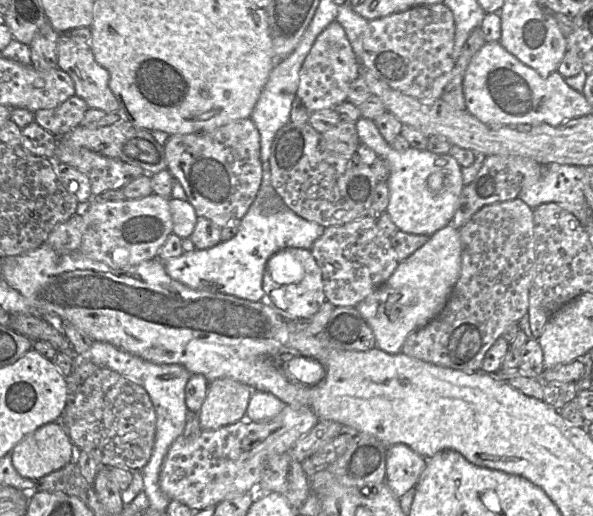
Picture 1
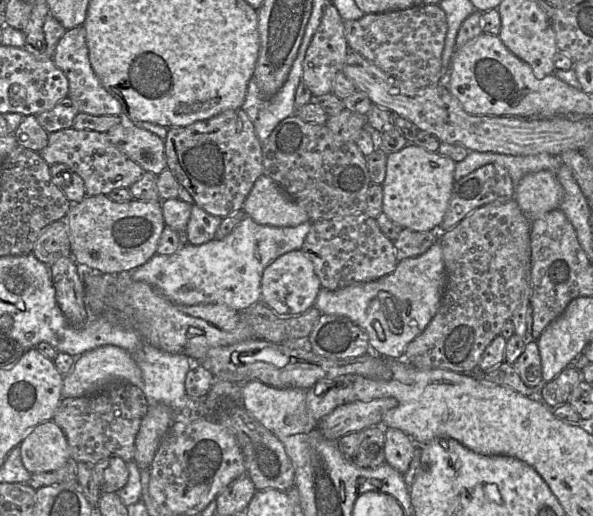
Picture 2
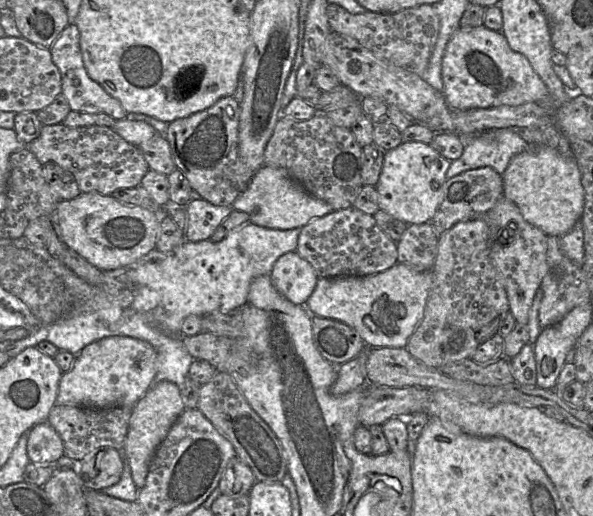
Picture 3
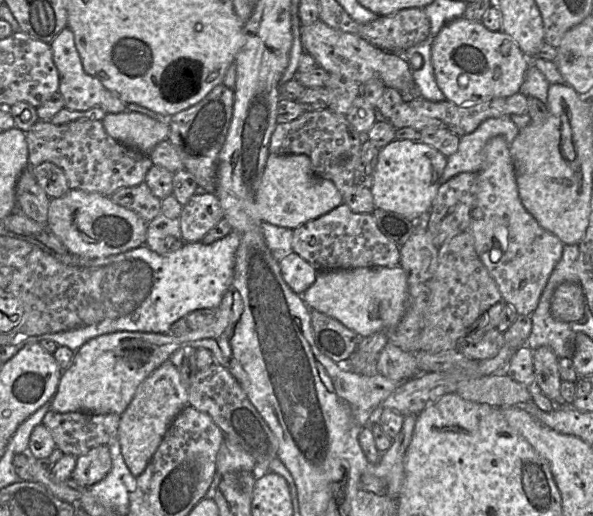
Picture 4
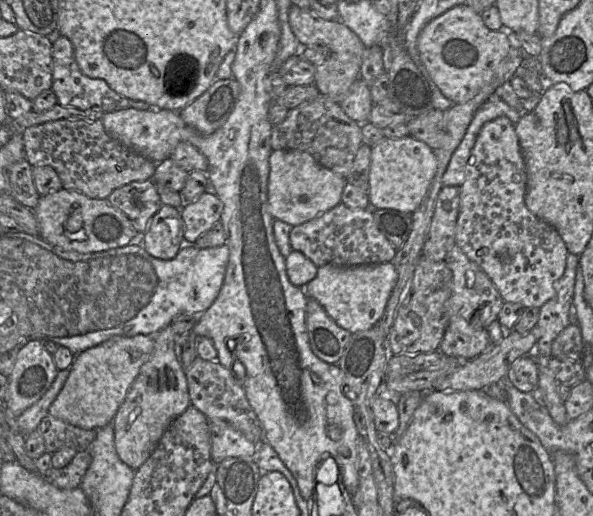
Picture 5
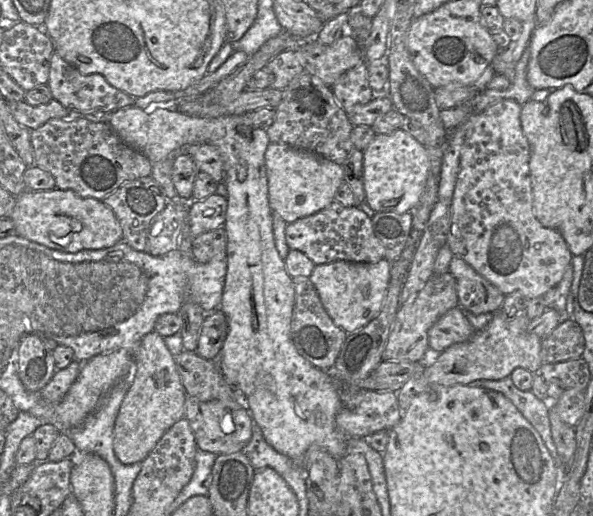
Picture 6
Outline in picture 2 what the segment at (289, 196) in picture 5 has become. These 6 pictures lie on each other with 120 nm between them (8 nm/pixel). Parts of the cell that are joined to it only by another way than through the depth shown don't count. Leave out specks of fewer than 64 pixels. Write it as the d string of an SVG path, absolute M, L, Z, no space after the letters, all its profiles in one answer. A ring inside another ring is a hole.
M266 175L256 180L242 210L256 223L274 227L293 227L310 220L306 211Z

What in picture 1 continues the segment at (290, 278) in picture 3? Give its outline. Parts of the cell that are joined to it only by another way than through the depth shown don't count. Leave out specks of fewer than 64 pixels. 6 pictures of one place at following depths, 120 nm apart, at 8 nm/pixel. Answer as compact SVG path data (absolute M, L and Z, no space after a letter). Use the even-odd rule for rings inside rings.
M291 248L290 255L300 264L302 279L297 283L282 285L273 280L268 268L265 269L262 280L264 296L262 302L286 321L305 319L313 316L326 301L323 291L321 270L309 249Z

